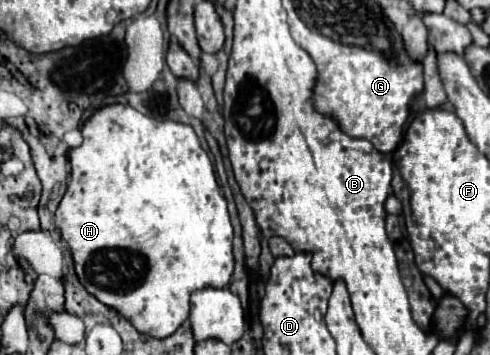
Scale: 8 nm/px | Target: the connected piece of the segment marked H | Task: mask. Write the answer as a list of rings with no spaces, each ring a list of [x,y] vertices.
[[[113,104],[97,110],[85,122],[81,132],[83,132],[83,144],[69,152],[71,178],[69,178],[69,188],[55,212],[55,226],[61,230],[63,240],[69,244],[75,260],[75,272],[79,276],[79,282],[87,288],[89,294],[93,294],[97,300],[101,300],[103,304],[107,304],[109,308],[125,316],[141,334],[147,334],[153,338],[169,338],[169,334],[173,334],[189,318],[189,296],[195,290],[201,290],[207,286],[227,286],[233,276],[233,266],[235,266],[233,224],[227,212],[227,200],[221,194],[221,188],[217,184],[213,164],[207,152],[201,148],[201,142],[189,124],[173,122],[173,120],[155,120],[137,112],[129,104]]]

